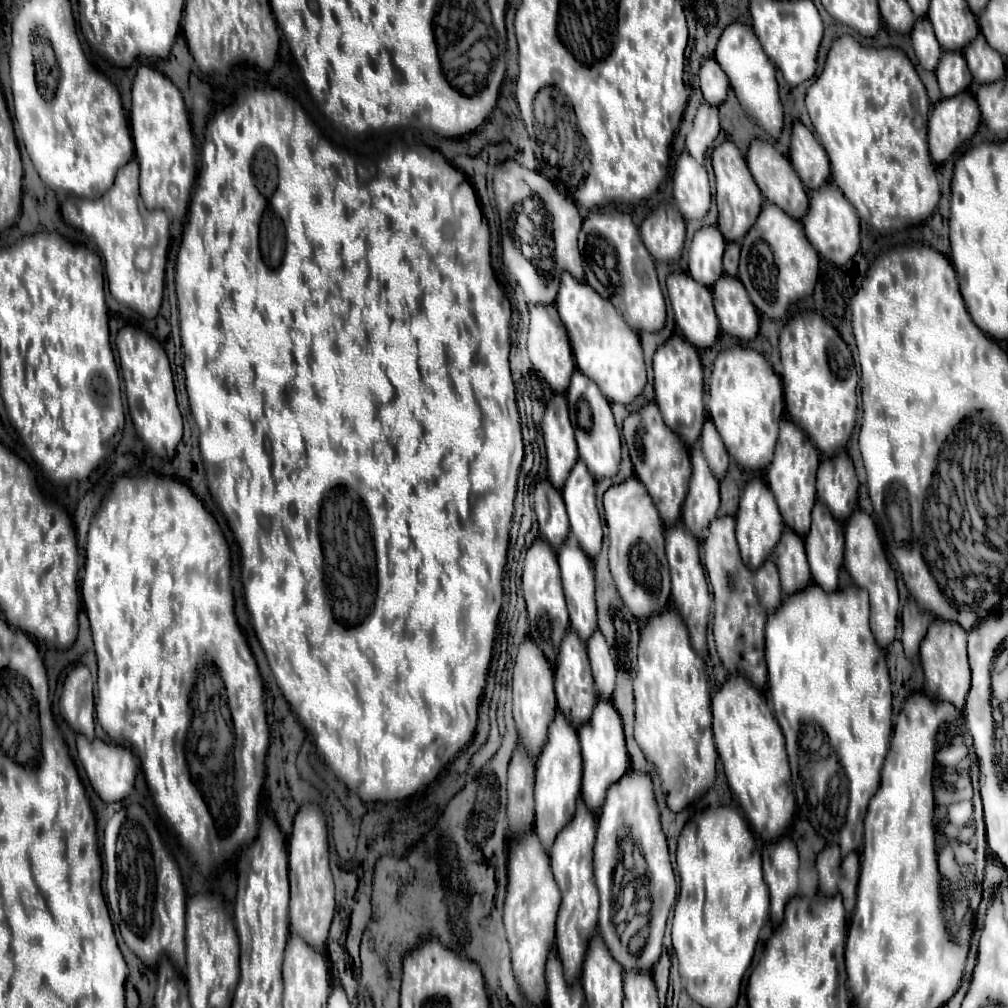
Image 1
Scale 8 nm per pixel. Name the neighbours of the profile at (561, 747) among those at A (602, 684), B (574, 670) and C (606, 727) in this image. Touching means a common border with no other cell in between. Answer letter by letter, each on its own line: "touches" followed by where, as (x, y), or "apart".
A: apart
B: touches (567, 718)
C: touches (581, 760)

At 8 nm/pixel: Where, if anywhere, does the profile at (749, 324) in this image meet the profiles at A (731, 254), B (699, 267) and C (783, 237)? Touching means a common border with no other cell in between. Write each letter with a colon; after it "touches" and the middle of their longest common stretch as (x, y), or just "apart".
A: touches (730, 275)
B: touches (717, 280)
C: touches (748, 295)

